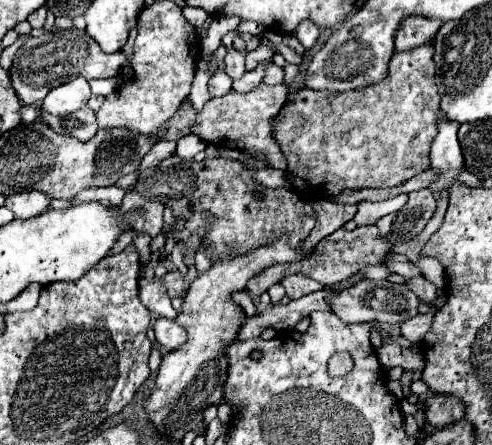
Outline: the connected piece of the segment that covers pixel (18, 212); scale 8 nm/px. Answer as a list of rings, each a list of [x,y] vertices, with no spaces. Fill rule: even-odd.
[[[22,192],[14,196],[6,196],[6,208],[14,212],[16,218],[32,218],[44,210],[50,208],[50,196],[44,196],[44,192]]]

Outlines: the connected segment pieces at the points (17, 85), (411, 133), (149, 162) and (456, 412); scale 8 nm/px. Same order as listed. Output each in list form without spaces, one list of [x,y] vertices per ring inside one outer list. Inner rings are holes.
[[[72,26],[64,30],[56,28],[52,32],[44,32],[42,36],[34,36],[24,46],[20,46],[12,60],[10,78],[22,104],[40,104],[52,88],[66,84],[76,76],[84,76],[86,80],[112,78],[120,74],[120,68],[124,64],[126,64],[124,56],[104,54],[84,30],[78,30]]]
[[[432,44],[414,48],[410,52],[396,52],[390,60],[388,76],[380,84],[370,84],[368,88],[346,92],[316,92],[308,88],[298,90],[294,100],[280,110],[274,128],[274,138],[288,160],[288,186],[302,194],[310,184],[312,192],[328,198],[338,196],[344,190],[362,190],[366,186],[396,186],[424,172],[430,164],[430,146],[436,138],[440,118],[440,94],[434,84],[436,68],[432,54]]]
[[[160,140],[152,146],[152,150],[142,158],[140,170],[148,170],[148,168],[156,168],[162,160],[170,158],[176,150],[176,142],[168,142],[168,140]]]
[[[430,396],[424,402],[424,414],[430,426],[444,428],[464,418],[464,404],[458,398],[450,396]]]

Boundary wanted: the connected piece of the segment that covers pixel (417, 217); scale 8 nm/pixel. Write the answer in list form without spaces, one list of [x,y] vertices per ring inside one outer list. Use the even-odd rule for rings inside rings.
[[[428,188],[410,192],[404,208],[396,214],[378,220],[376,228],[380,228],[380,236],[384,236],[384,240],[388,240],[390,244],[408,242],[424,230],[434,210],[436,210],[436,200],[432,198],[432,192]],[[412,228],[422,228],[422,230],[412,230]]]

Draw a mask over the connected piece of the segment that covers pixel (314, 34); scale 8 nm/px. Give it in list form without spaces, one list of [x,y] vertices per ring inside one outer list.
[[[304,20],[298,28],[296,28],[296,38],[300,40],[300,44],[310,50],[316,42],[318,42],[318,36],[320,36],[320,28],[316,24],[312,24],[312,20]]]

